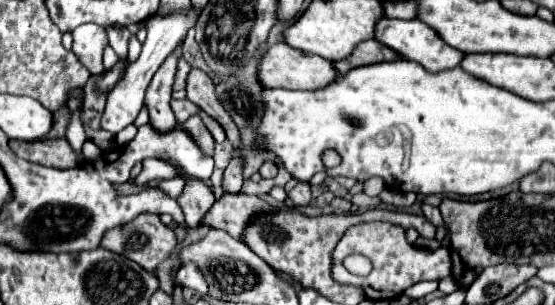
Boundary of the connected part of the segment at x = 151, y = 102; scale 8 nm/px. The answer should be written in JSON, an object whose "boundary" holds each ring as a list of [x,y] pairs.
{"boundary":[[[178,48],[174,54],[168,56],[168,62],[164,62],[164,66],[160,66],[160,70],[154,74],[144,98],[144,106],[148,108],[148,114],[150,114],[150,126],[162,134],[178,126],[170,110],[170,96],[172,96],[172,78],[176,70],[176,58],[180,58],[180,54],[182,54],[182,48]]]}

